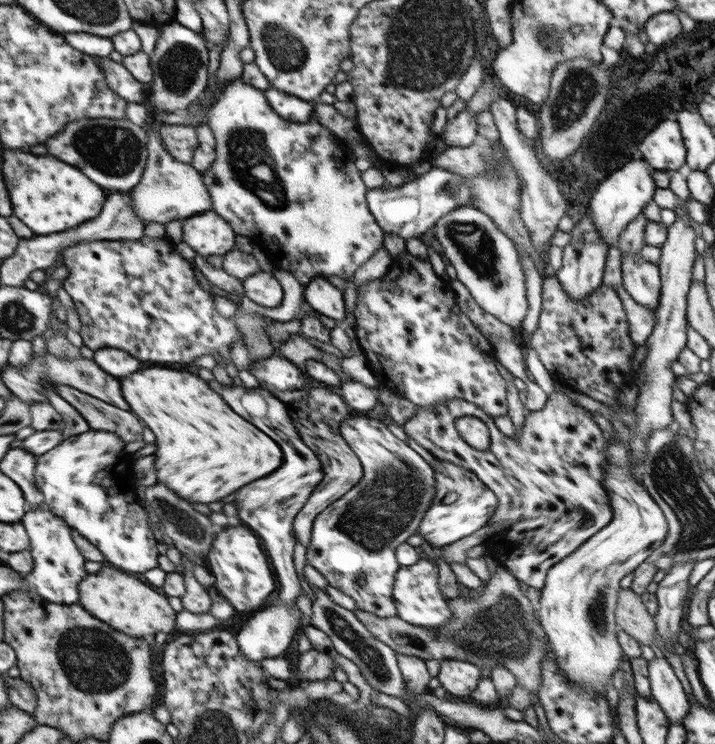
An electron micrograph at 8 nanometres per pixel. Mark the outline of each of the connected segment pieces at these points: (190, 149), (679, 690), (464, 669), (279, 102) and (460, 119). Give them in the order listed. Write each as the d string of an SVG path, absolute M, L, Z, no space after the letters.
M160 123L159 127L165 149L177 161L192 164L195 150L197 150L197 130L195 125L167 125Z
M653 656L653 660L648 662L648 681L651 682L651 696L668 717L669 724L681 723L690 706L679 680L673 675L665 658Z
M441 661L437 678L451 696L466 700L480 683L479 668L464 661Z
M271 87L263 90L263 92L265 92L268 103L281 118L289 120L291 123L297 123L298 125L310 119L312 102L279 92Z
M466 107L458 112L452 119L446 121L443 133L439 137L446 147L467 147L472 145L477 135L475 112L470 112Z

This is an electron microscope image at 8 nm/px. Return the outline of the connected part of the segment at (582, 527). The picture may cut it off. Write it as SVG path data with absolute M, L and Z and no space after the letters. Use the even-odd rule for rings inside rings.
M559 391L548 394L541 410L528 411L525 415L521 432L516 437L503 435L493 424L493 417L476 404L463 399L449 399L432 407L416 406L414 412L417 414L401 426L406 436L413 438L437 460L471 471L497 495L499 502L491 522L500 524L500 529L483 541L483 546L501 567L523 584L539 590L543 588L550 568L572 554L612 520L613 505L602 483L606 478L604 464L608 456L602 422L597 415L573 403L567 394ZM461 416L474 416L485 424L490 437L488 449L476 451L457 435L453 424Z

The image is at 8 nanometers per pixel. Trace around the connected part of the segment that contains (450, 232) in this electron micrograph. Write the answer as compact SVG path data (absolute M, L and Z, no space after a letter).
M459 207L447 212L447 215L437 219L434 224L437 242L441 244L441 254L455 269L456 280L467 290L477 306L494 316L499 322L515 328L523 323L529 311L529 300L526 296L527 279L524 277L522 262L513 244L509 244L509 236L502 233L489 220L489 216L474 207Z

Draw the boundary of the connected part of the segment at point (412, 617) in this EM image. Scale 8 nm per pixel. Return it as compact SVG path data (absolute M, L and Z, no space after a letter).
M425 559L415 564L401 566L397 573L397 588L392 588L392 596L397 596L397 617L419 628L439 628L451 622L453 614L447 608L447 599L437 588L437 566Z

